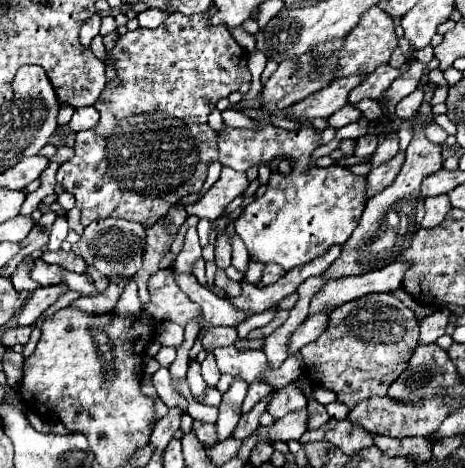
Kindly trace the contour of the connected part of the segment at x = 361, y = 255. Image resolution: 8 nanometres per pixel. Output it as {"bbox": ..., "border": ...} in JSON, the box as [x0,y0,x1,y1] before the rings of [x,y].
{"bbox":[263,84,441,368],"border":[[[427,84],[427,92],[425,92],[425,100],[417,112],[419,116],[419,126],[415,130],[415,136],[407,148],[407,158],[405,158],[405,164],[401,168],[401,172],[397,174],[395,182],[391,186],[387,186],[383,192],[375,194],[373,198],[367,200],[367,206],[363,210],[363,216],[359,220],[359,226],[355,228],[355,232],[351,234],[351,238],[345,242],[343,246],[343,254],[323,272],[319,274],[317,278],[307,278],[299,288],[297,288],[297,294],[299,294],[299,300],[297,304],[293,306],[293,310],[289,312],[289,318],[287,322],[277,328],[267,340],[265,340],[265,348],[263,352],[267,354],[269,358],[269,364],[273,368],[277,368],[281,362],[285,362],[285,354],[287,354],[287,340],[289,336],[293,334],[293,330],[307,318],[307,308],[309,308],[309,302],[311,298],[323,288],[323,284],[327,284],[329,280],[337,280],[337,278],[343,278],[343,276],[351,276],[351,274],[363,274],[363,272],[369,272],[369,270],[377,270],[377,268],[383,268],[391,262],[397,260],[397,256],[409,248],[409,242],[413,238],[413,234],[419,230],[419,222],[423,220],[423,200],[419,198],[419,188],[421,188],[421,180],[433,172],[437,172],[441,168],[441,146],[439,144],[433,144],[425,138],[423,134],[423,128],[421,128],[421,122],[427,122],[429,116],[431,116],[431,106],[429,106],[429,100],[433,96],[433,90],[435,90],[435,84]]]}

